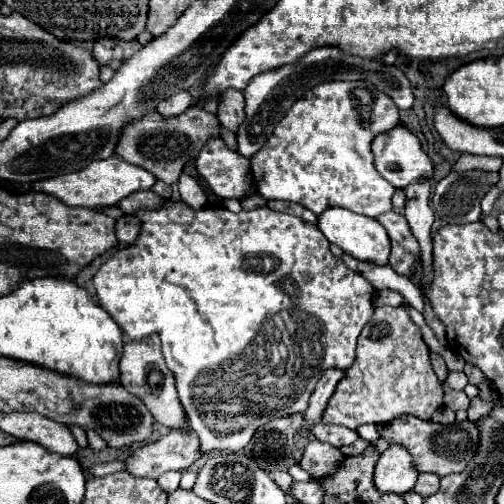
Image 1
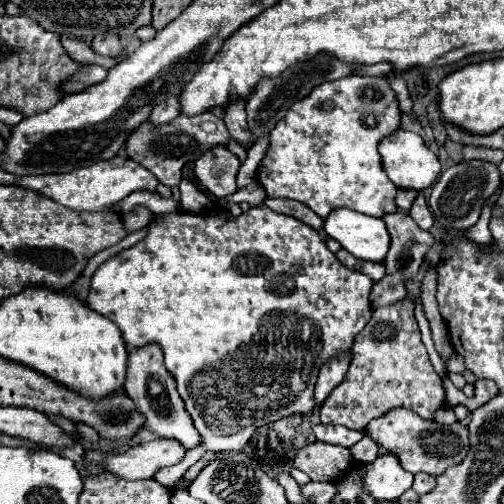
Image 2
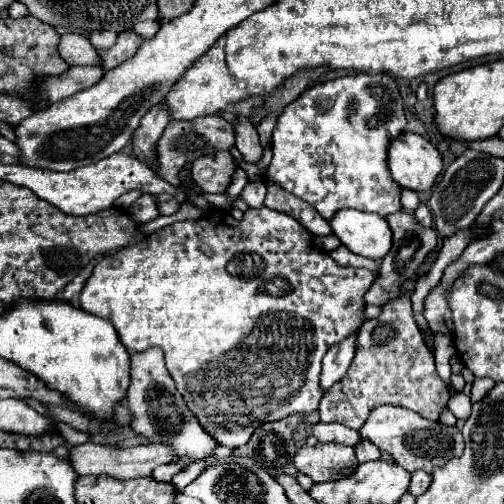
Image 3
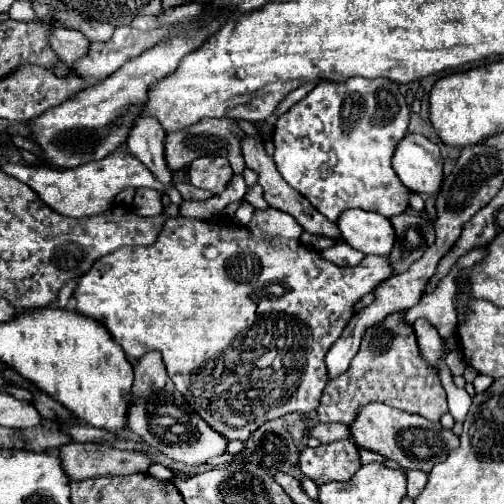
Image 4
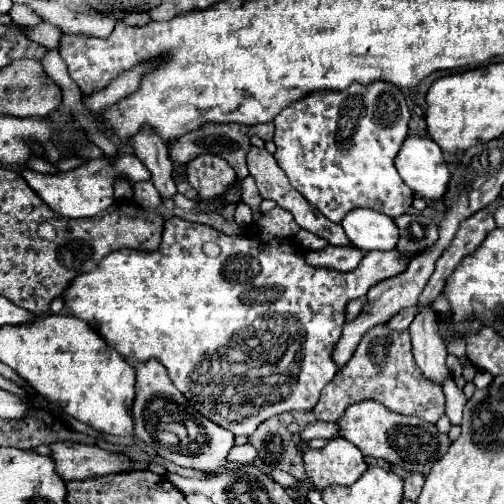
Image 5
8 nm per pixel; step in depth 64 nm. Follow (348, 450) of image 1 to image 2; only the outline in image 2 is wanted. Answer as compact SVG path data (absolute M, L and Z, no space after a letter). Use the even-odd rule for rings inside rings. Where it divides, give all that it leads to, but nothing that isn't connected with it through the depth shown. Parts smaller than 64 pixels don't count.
M364 436L358 444L354 444L354 446L350 448L350 452L352 452L352 456L354 456L356 462L366 464L366 462L372 462L372 460L378 456L378 444L376 444L372 438Z

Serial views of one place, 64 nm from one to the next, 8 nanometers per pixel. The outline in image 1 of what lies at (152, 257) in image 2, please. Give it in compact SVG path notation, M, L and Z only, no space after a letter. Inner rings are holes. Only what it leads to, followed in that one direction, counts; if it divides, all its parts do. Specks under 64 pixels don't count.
M168 200L168 204L160 210L138 210L136 214L142 220L140 240L116 252L103 262L94 274L92 284L96 288L96 302L122 328L126 340L138 342L150 334L160 336L166 366L176 376L178 396L188 414L190 426L194 428L194 432L200 438L198 450L202 454L218 452L218 450L224 450L224 452L242 450L254 436L256 428L260 428L262 424L296 414L296 412L306 412L310 394L320 378L320 372L324 372L326 368L350 368L354 364L356 338L362 332L362 328L366 326L366 322L372 318L372 312L374 312L374 304L372 304L374 288L362 274L346 268L346 264L330 252L330 248L328 248L330 244L328 244L328 240L324 240L324 234L318 230L318 226L312 226L290 214L272 212L268 206L260 206L250 212L242 210L240 214L232 214L226 208L192 210L182 200L178 200L178 202ZM244 354L248 354L248 362L236 360ZM172 470L172 472L166 472L166 474L162 474L156 482L160 484L160 488L164 490L164 492L174 492L176 488L178 488L178 482L180 482L180 476L182 476L182 472L180 470Z

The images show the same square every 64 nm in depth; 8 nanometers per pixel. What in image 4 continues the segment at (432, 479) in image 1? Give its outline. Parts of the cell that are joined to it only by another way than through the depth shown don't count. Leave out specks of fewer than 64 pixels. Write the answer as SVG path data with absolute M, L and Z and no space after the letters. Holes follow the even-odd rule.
M410 470L406 472L406 480L408 480L408 496L414 500L424 490L428 476L420 470Z

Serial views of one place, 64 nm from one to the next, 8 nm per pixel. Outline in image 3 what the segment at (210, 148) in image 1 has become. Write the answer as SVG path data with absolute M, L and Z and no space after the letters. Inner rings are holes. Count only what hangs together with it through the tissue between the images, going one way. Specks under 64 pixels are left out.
M216 152L210 156L202 156L192 164L192 180L204 192L224 194L232 182L234 160L228 152Z

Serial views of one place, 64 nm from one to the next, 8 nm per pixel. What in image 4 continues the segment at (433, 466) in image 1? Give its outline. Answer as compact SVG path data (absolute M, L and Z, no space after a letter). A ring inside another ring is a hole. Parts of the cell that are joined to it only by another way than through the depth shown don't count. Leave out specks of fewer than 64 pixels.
M370 402L362 408L358 408L356 420L348 426L350 438L358 448L382 454L388 460L394 460L402 470L422 470L430 472L432 466L440 460L446 460L448 452L456 448L460 442L458 436L454 436L450 430L442 430L440 424L428 422L422 416L408 414L394 410L390 406L384 406L380 402Z

